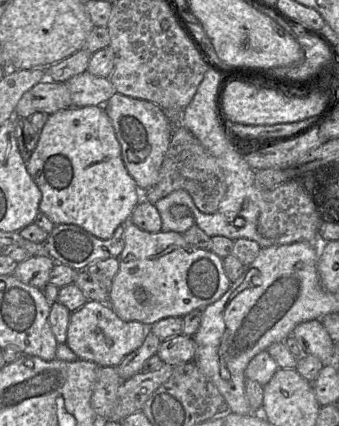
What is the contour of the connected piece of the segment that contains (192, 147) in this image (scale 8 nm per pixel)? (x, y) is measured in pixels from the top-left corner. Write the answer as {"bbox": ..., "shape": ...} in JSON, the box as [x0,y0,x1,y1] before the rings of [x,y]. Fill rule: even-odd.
{"bbox":[143,125,227,214],"shape":[[[176,125],[161,167],[157,183],[143,192],[143,200],[155,204],[176,190],[186,190],[200,211],[214,214],[226,195],[227,184],[224,169],[218,160],[202,145],[199,139],[184,126]]]}

